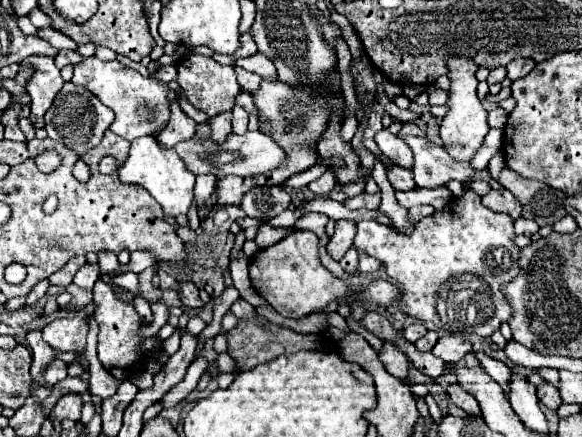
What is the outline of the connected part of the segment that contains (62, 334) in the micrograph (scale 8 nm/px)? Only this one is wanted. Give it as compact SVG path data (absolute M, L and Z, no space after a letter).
M66 317L48 323L46 329L42 331L42 337L56 351L80 353L86 347L86 333L88 333L88 323L84 323L84 319Z

